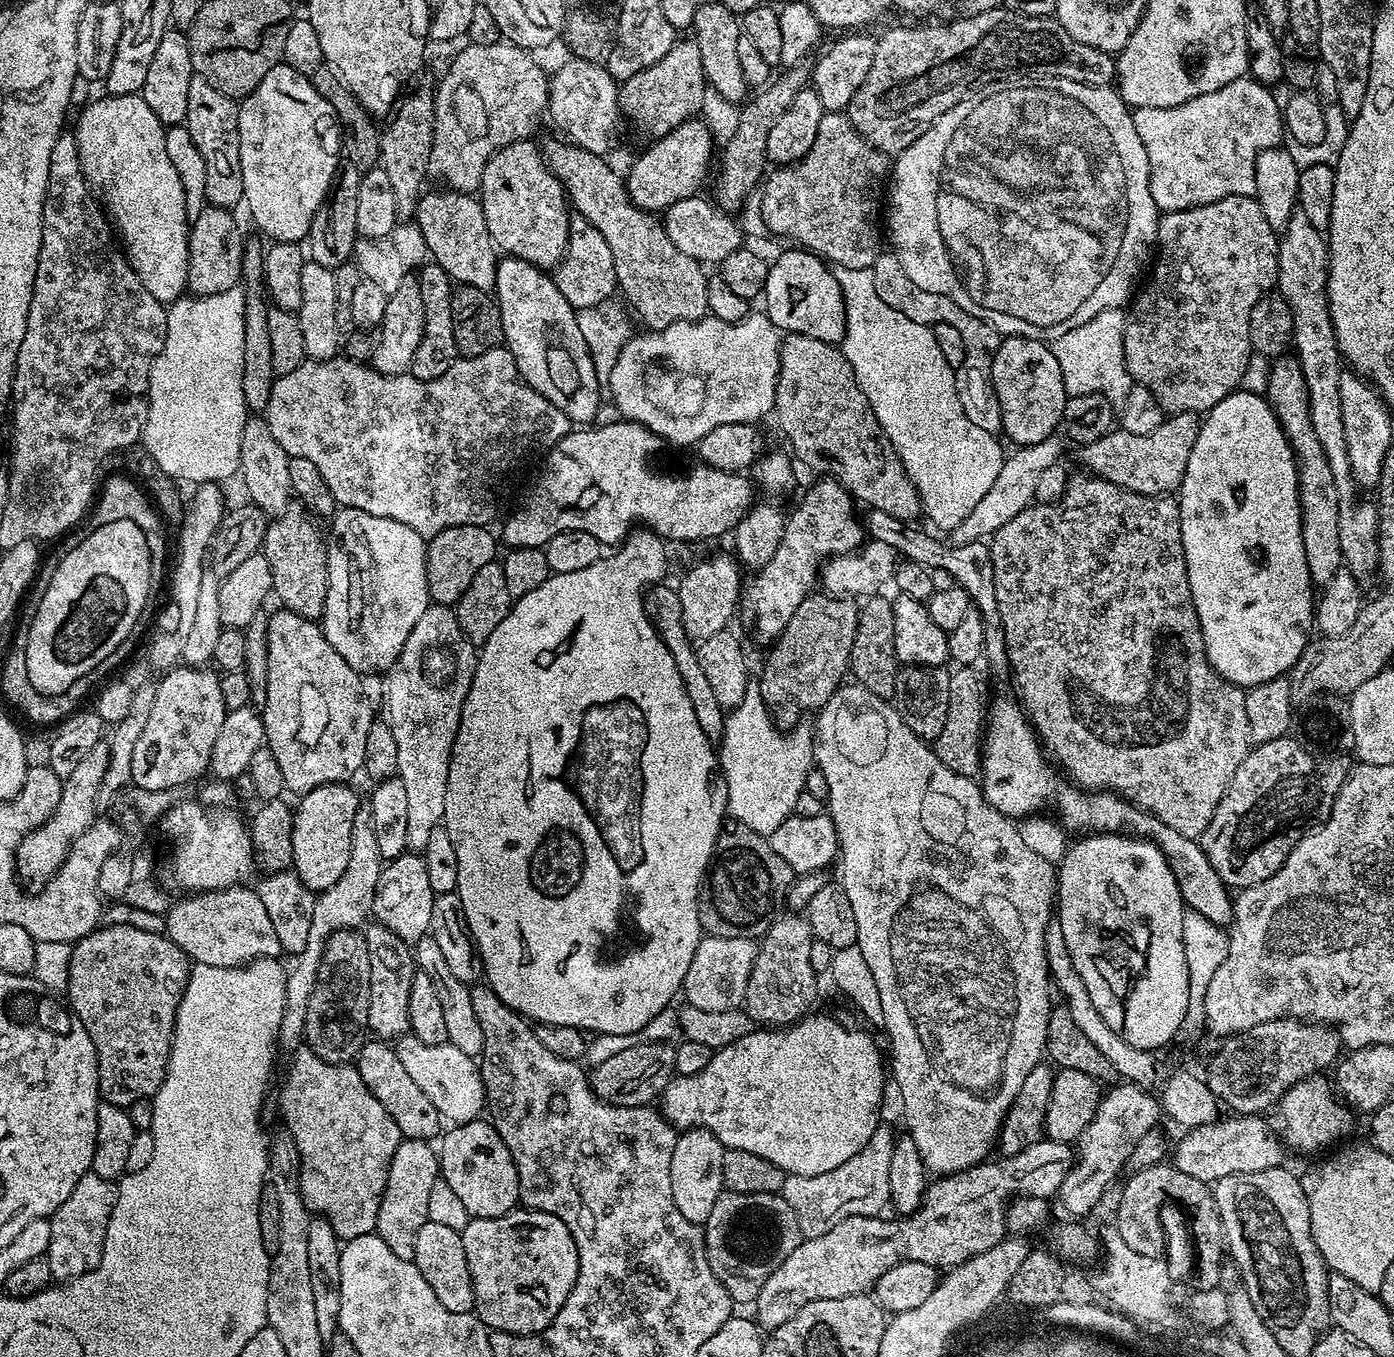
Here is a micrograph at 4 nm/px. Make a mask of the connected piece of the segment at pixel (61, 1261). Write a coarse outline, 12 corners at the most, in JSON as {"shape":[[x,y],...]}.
{"shape":[[91,1170],[50,1218],[52,1279],[98,1266],[117,1185]]}

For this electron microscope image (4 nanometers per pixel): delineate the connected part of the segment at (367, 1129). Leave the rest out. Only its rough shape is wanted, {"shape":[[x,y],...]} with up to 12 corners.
{"shape":[[291,1055],[300,1192],[341,1242],[375,1232],[394,1118],[351,1063]]}

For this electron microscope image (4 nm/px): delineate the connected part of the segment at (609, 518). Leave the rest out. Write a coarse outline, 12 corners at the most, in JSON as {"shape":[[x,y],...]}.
{"shape":[[623,418],[547,449],[504,524],[508,548],[637,525],[668,542],[729,535],[747,475],[675,464]]}

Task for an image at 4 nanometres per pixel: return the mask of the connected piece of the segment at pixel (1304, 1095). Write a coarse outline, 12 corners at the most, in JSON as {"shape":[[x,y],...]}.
{"shape":[[1327,1075],[1278,1103],[1283,1143],[1320,1152],[1352,1132],[1353,1109]]}

